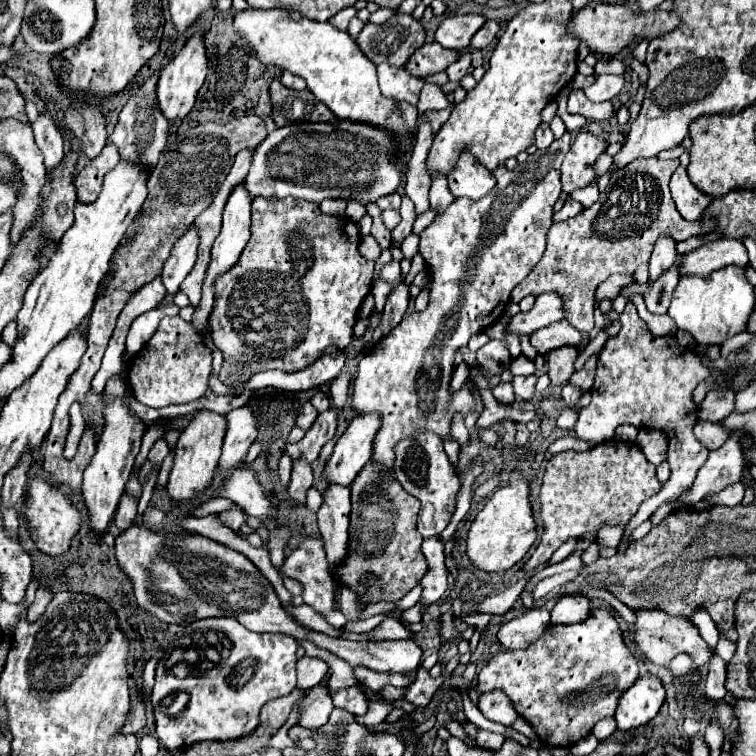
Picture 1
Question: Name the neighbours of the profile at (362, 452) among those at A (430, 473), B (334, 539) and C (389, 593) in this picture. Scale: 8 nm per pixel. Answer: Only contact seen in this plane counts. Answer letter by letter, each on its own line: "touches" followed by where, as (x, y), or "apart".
A: apart
B: touches (339, 485)
C: touches (358, 472)

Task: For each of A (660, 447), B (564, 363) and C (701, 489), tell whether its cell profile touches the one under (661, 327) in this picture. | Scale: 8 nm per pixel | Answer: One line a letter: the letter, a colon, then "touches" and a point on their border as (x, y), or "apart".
A: apart
B: apart
C: apart

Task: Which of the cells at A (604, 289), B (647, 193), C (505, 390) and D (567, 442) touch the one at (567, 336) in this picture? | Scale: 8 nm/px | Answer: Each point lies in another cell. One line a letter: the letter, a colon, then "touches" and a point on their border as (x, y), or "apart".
A: apart
B: touches (573, 326)
C: apart
D: apart

